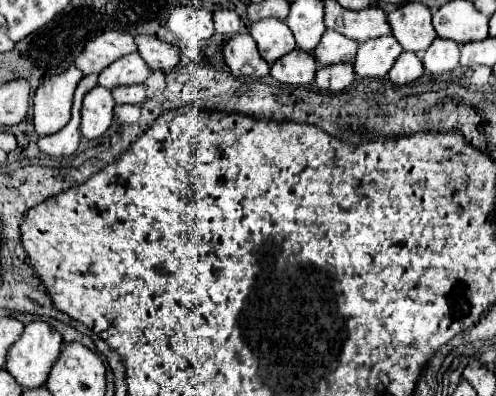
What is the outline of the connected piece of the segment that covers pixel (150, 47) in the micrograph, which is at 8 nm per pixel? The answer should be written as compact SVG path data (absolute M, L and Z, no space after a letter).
M142 34L136 36L134 42L138 46L138 54L148 64L150 70L170 72L180 62L180 50L172 44L166 44L152 36L142 36Z

